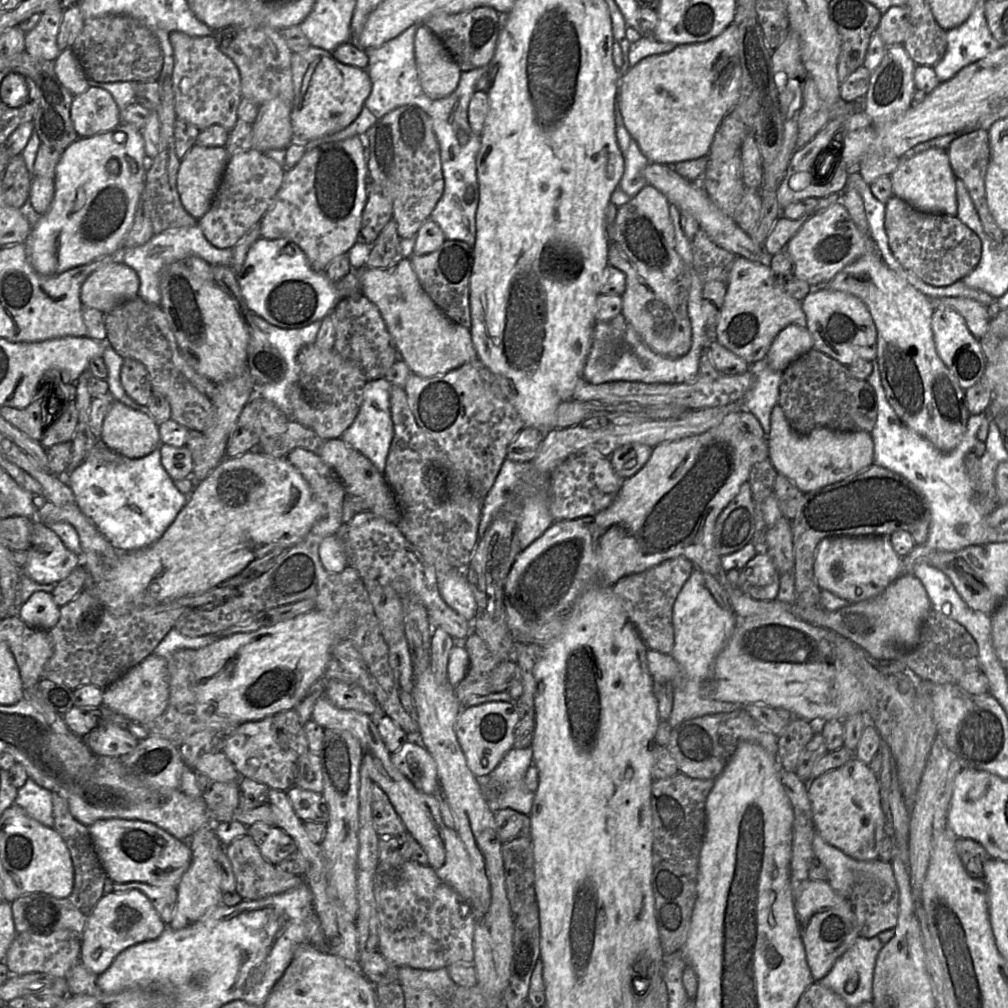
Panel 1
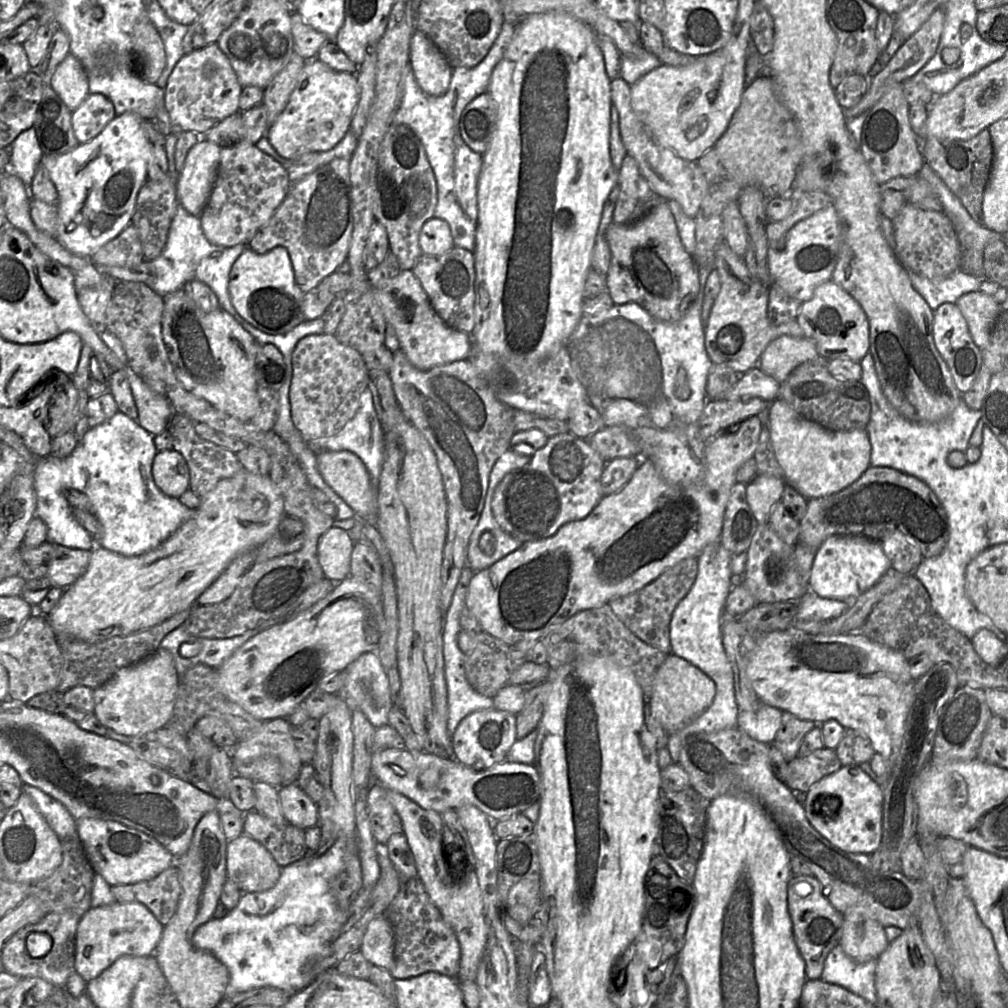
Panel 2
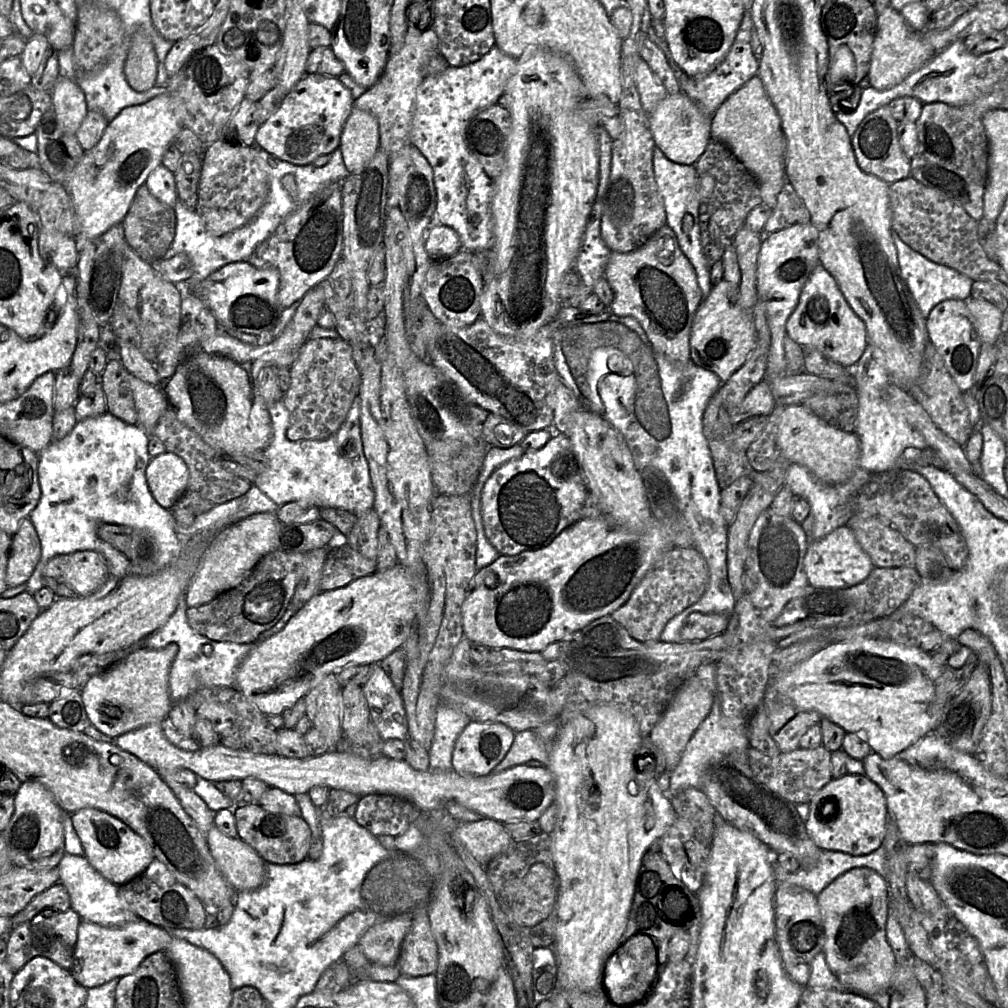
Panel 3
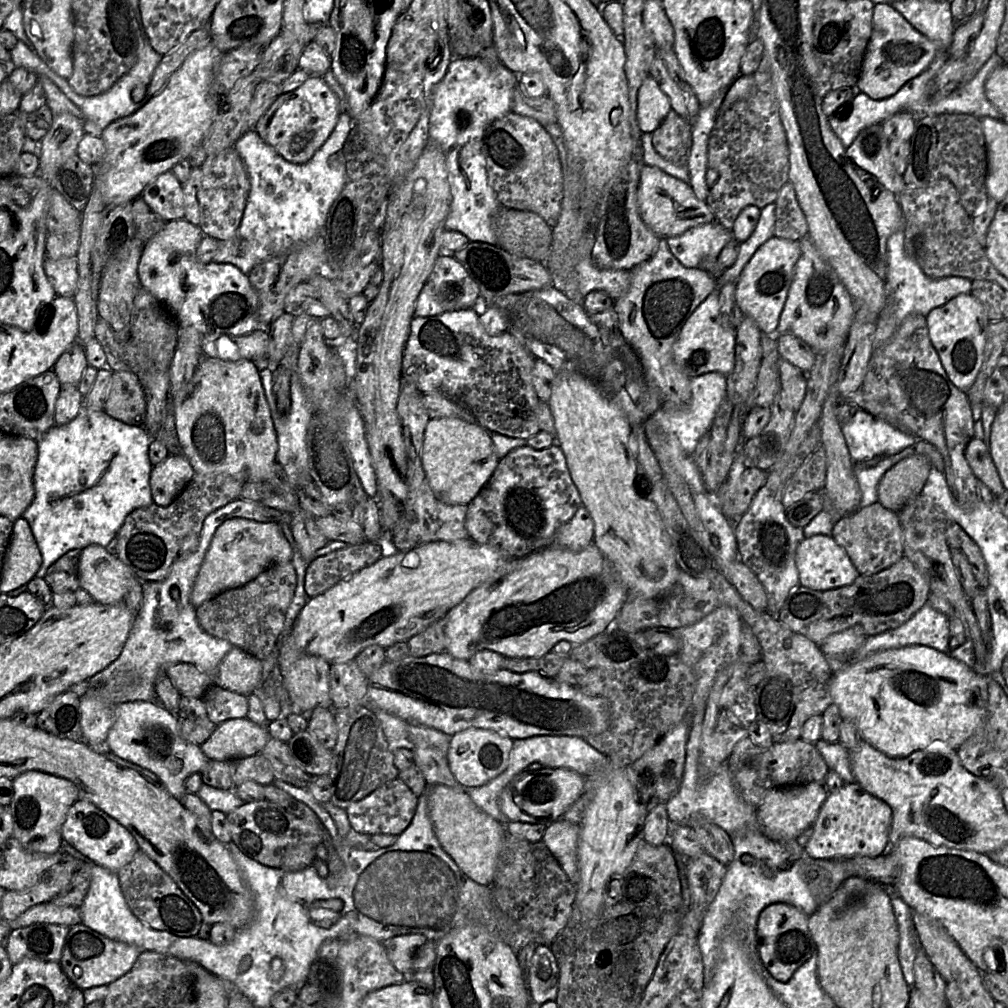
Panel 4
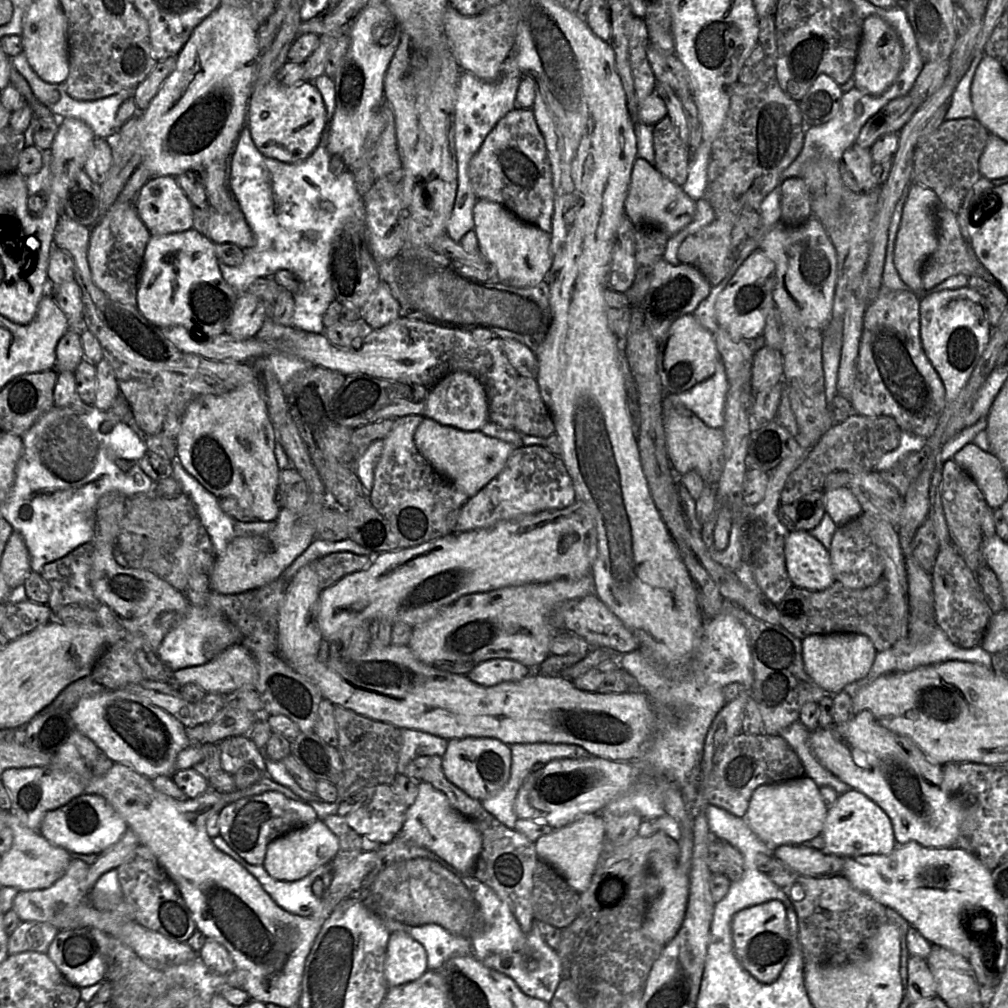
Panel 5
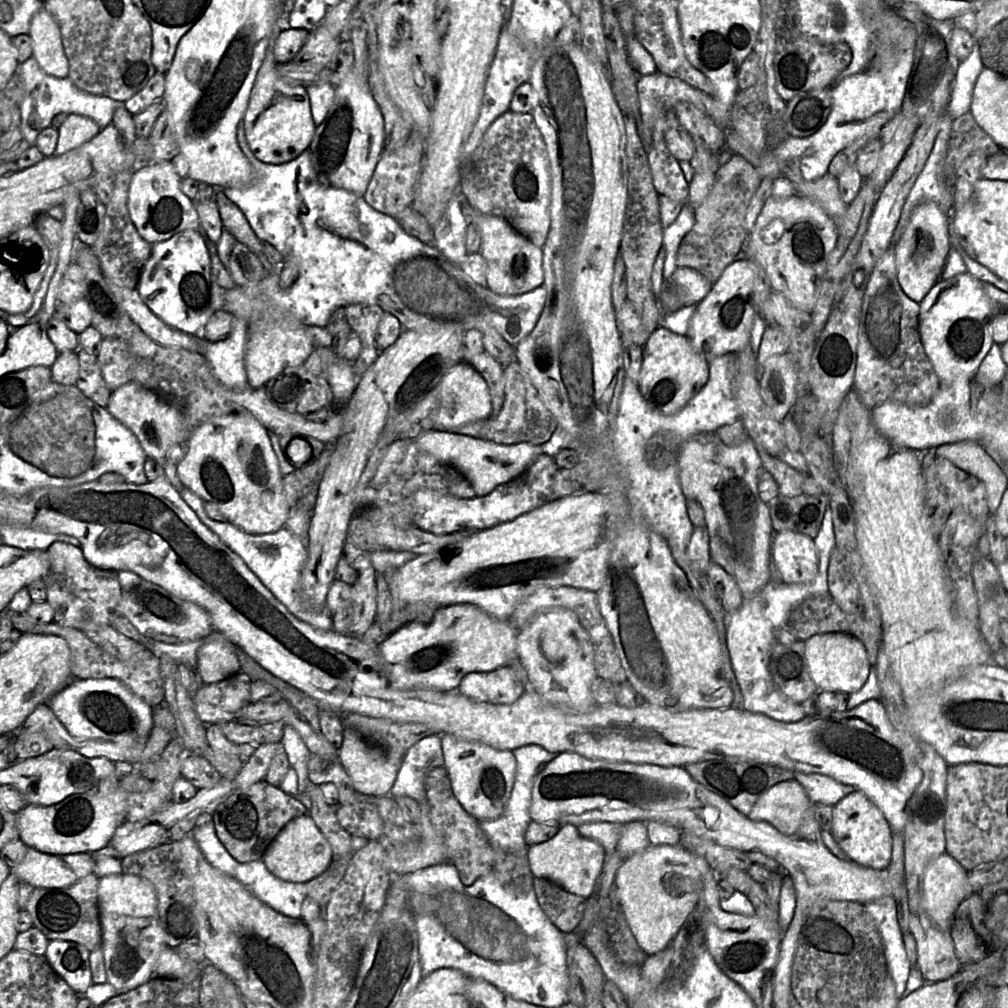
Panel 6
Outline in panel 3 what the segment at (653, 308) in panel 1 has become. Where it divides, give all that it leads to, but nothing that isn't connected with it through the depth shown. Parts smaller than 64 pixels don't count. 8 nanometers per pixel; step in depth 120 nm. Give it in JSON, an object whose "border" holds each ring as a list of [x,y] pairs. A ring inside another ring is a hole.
{"border":[[[665,224],[638,249],[629,253],[611,252],[605,277],[613,292],[610,310],[618,316],[636,319],[657,352],[676,366],[685,366],[690,360],[689,340],[693,320],[703,302],[703,295],[694,266],[681,250],[675,232]]]}

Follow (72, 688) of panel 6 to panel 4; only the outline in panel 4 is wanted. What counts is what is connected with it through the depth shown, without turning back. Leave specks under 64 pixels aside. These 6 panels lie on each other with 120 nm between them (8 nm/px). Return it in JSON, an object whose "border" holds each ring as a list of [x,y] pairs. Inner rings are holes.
{"border":[[[129,701],[115,709],[115,721],[106,742],[118,757],[154,773],[176,799],[181,800],[187,790],[184,781],[192,773],[200,773],[211,760],[200,746],[186,741],[179,732],[180,719],[158,702]]]}

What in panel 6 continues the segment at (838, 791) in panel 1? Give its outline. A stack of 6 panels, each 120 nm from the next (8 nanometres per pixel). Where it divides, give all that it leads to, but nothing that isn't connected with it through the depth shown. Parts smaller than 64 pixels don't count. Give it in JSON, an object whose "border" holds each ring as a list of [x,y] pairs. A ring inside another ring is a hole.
{"border":[[[851,792],[835,805],[830,833],[849,860],[877,870],[889,867],[893,844],[891,826],[879,807],[863,792]]]}

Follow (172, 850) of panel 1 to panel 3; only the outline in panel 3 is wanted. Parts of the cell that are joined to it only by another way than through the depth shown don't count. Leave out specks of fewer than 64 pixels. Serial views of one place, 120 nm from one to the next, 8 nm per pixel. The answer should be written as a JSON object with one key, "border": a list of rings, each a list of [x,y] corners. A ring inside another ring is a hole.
{"border":[[[83,808],[72,813],[71,819],[86,859],[104,878],[117,886],[141,874],[155,859],[141,836],[106,812],[95,808]]]}

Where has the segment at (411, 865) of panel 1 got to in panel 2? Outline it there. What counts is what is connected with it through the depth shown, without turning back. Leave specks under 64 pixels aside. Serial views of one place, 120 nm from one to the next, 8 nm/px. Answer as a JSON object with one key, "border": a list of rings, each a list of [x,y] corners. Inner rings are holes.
{"border":[[[418,876],[403,880],[384,914],[394,929],[394,962],[388,970],[393,978],[406,979],[425,972],[436,972],[453,978],[457,976],[461,956],[459,941]]]}

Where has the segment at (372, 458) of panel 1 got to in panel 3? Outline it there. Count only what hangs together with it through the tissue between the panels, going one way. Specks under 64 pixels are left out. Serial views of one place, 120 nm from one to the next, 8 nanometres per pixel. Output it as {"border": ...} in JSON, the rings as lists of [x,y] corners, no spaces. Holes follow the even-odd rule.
{"border":[[[358,398],[339,430],[324,440],[290,440],[286,434],[289,412],[283,400],[267,406],[267,410],[272,426],[271,441],[263,450],[267,466],[254,485],[278,507],[300,502],[320,508],[342,508],[355,516],[374,509],[375,491],[363,449]]]}

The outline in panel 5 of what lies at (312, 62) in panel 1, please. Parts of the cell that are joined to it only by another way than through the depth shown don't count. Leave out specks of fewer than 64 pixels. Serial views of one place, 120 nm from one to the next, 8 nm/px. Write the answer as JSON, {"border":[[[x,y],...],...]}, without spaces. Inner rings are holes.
{"border":[[[274,76],[263,85],[253,87],[247,108],[247,126],[256,148],[265,157],[284,163],[303,161],[317,148],[327,129],[323,98],[313,82],[286,86]]]}

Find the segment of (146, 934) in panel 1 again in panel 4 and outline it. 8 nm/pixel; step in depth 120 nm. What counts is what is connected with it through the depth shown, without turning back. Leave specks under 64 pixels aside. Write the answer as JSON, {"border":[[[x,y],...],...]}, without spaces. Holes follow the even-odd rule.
{"border":[[[79,923],[69,929],[59,964],[70,981],[76,987],[85,990],[100,985],[108,985],[126,974],[142,951],[137,946],[109,939]]]}

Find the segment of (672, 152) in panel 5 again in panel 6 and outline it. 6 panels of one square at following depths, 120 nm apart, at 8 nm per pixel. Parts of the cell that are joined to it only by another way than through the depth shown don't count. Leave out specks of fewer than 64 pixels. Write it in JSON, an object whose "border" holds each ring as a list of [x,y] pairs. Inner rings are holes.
{"border":[[[665,139],[659,145],[651,146],[648,152],[653,185],[660,195],[685,203],[690,187],[677,160],[669,151]]]}

